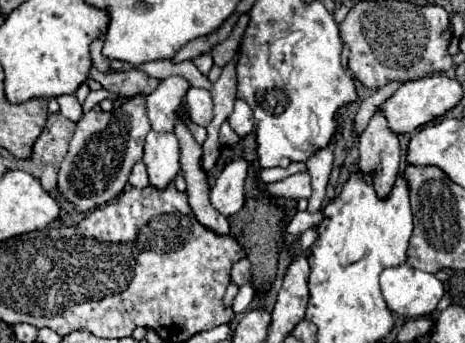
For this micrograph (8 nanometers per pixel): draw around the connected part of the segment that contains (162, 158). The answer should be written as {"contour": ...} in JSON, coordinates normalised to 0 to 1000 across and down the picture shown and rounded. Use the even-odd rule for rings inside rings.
{"contour":[[[325,379],[312,408],[312,455],[320,536],[333,554],[355,554],[385,501],[385,414],[372,385]]]}

